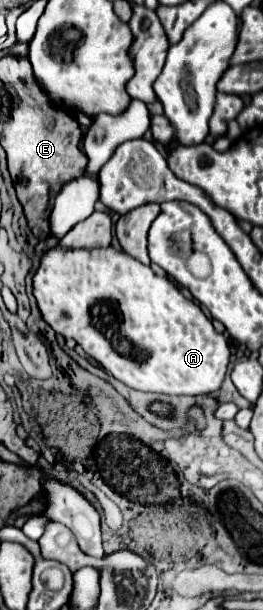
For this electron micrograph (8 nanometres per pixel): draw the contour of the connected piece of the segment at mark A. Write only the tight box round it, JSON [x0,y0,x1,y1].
[34,247,230,395]

